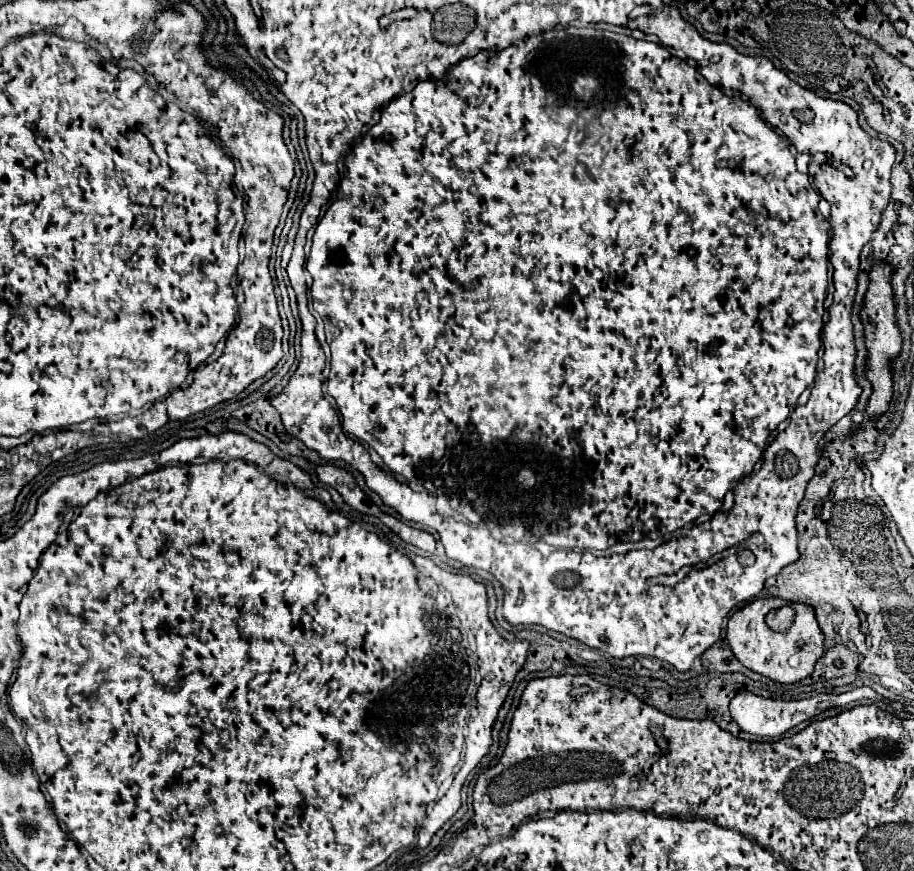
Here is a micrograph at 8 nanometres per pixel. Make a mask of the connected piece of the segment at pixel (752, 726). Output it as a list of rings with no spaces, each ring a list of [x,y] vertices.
[[[740,692],[730,700],[730,716],[740,726],[742,732],[776,738],[776,736],[782,736],[786,730],[798,726],[800,722],[814,718],[816,714],[824,712],[830,706],[832,706],[830,694],[820,694],[820,696],[804,698],[804,700],[774,700],[774,698],[756,696],[752,692]]]

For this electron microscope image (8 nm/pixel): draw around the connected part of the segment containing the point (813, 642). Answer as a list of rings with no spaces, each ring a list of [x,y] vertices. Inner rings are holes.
[[[758,598],[752,604],[746,604],[744,608],[736,610],[728,620],[728,642],[734,652],[734,656],[750,670],[780,682],[780,684],[792,684],[812,674],[816,660],[822,656],[824,640],[822,632],[818,628],[814,608],[800,602],[788,602],[788,600],[776,600],[776,598]],[[776,604],[790,604],[796,612],[794,624],[786,632],[772,632],[764,616],[776,608]]]

